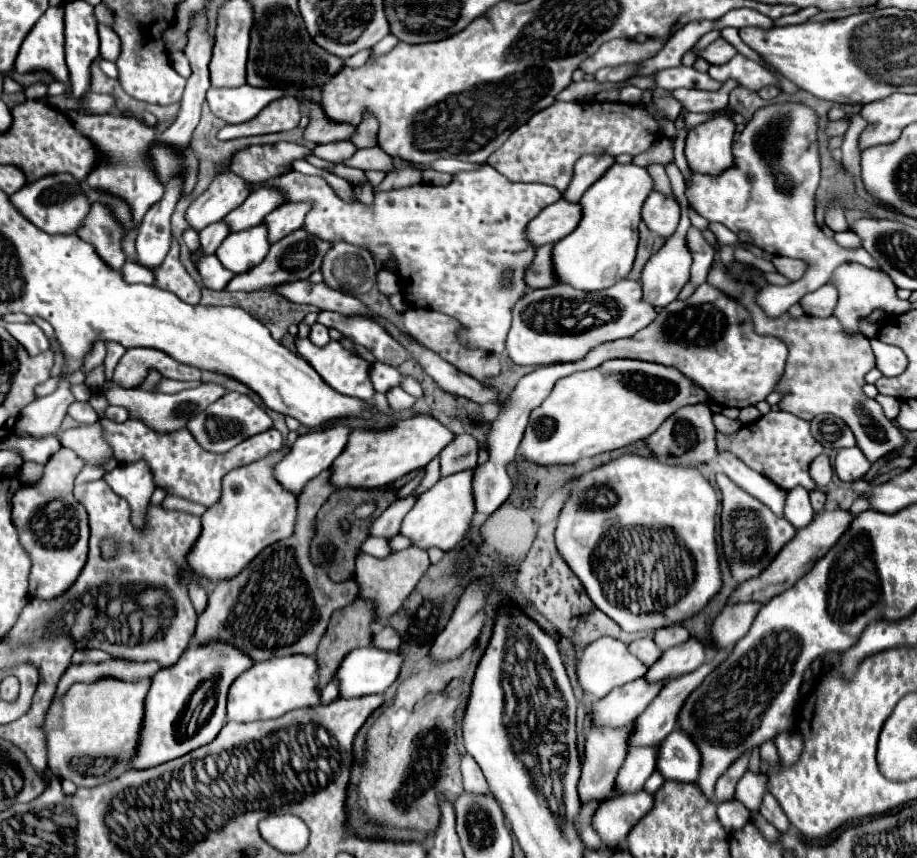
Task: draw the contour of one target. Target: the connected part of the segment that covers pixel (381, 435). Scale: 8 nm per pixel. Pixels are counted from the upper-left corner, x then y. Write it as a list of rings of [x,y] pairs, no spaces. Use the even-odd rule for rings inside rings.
[[[413,416],[409,420],[399,420],[395,428],[387,432],[355,430],[349,436],[345,452],[341,452],[329,468],[329,484],[335,490],[381,488],[415,468],[427,466],[429,460],[433,460],[445,448],[445,444],[449,444],[449,440],[453,440],[453,434],[431,416]]]

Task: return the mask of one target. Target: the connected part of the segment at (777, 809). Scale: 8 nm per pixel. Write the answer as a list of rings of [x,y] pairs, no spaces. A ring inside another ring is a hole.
[[[767,792],[767,794],[763,796],[763,804],[761,804],[759,812],[761,812],[775,828],[779,828],[779,832],[789,832],[791,822],[789,822],[789,818],[785,816],[781,804],[777,802],[777,798],[775,798],[773,794]]]

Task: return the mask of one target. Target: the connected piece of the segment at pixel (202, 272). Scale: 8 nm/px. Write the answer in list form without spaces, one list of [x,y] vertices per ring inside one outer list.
[[[201,256],[195,266],[203,284],[211,290],[223,290],[233,278],[233,272],[225,270],[215,256]]]

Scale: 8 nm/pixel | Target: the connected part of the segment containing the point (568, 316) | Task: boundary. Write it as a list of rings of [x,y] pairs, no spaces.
[[[621,280],[621,284],[605,292],[581,292],[565,284],[527,290],[511,312],[513,324],[505,340],[505,350],[509,358],[521,366],[543,366],[583,358],[585,352],[601,342],[633,336],[657,316],[655,308],[645,304],[641,284],[633,280]]]

